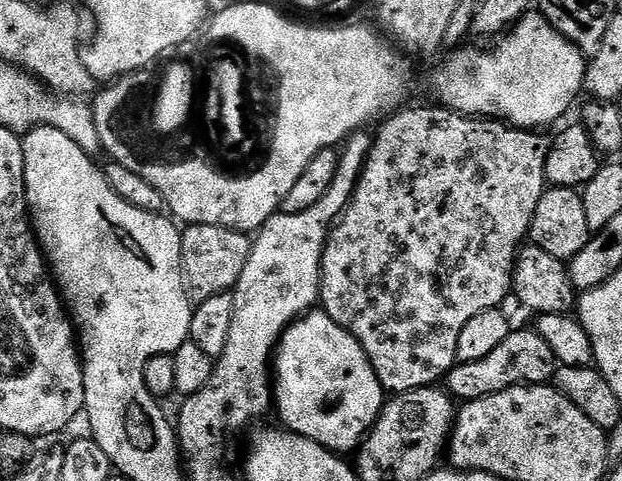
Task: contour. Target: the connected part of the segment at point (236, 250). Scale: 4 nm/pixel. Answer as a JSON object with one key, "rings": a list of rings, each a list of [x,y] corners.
{"rings":[[[190,225],[181,235],[181,274],[185,280],[185,289],[189,300],[196,303],[211,299],[211,295],[219,295],[233,290],[239,283],[239,275],[243,275],[243,267],[247,267],[247,259],[251,255],[253,242],[250,234],[240,233],[222,225]]]}

